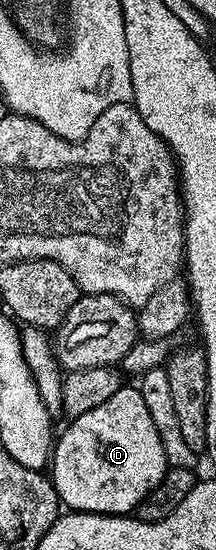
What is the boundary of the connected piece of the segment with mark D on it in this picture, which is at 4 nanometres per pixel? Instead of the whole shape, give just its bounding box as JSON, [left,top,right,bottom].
[50,385,169,515]

